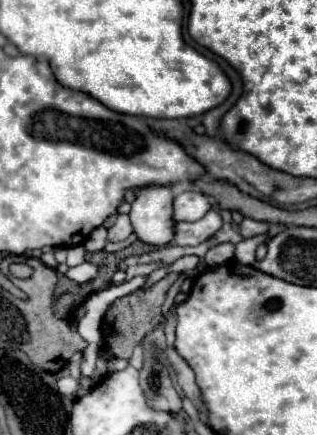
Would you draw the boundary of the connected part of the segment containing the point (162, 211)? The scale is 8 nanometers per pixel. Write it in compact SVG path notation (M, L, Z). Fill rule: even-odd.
M144 187L136 189L130 221L136 237L142 243L164 247L174 239L176 221L172 219L172 189L170 187Z

